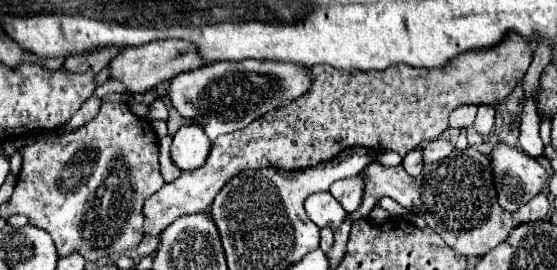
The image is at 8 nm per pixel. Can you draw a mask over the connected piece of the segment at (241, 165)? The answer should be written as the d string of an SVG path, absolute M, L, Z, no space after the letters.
M511 34L505 38L499 46L485 50L485 52L471 52L461 54L453 60L449 60L441 68L411 68L405 64L391 66L383 72L337 72L331 66L313 66L311 68L311 88L305 92L303 98L297 98L289 102L289 106L279 106L277 110L271 110L271 114L265 114L257 120L253 120L243 130L237 130L233 134L225 134L217 138L211 146L211 152L207 156L207 162L201 168L183 172L177 180L165 184L157 194L145 200L143 214L145 214L145 232L151 236L159 236L171 222L175 222L183 214L197 214L209 210L213 198L219 194L219 190L241 174L243 170L265 170L265 168L277 168L277 170L299 170L317 166L321 162L327 162L335 158L339 152L353 148L353 146L365 146L367 150L373 150L373 154L379 152L397 152L405 156L409 150L415 150L421 142L435 140L449 128L449 114L461 106L461 104L475 104L475 106L501 106L509 98L511 90L521 82L525 76L529 64L531 64L531 48L527 42Z

